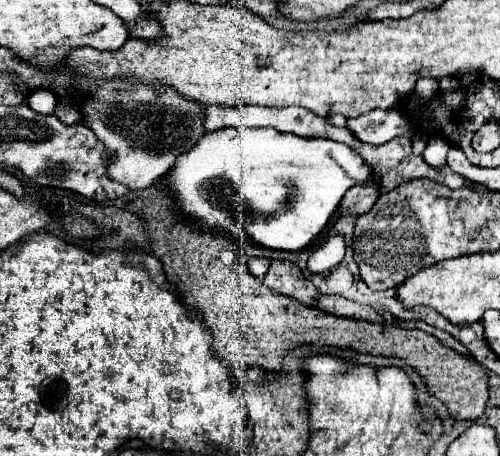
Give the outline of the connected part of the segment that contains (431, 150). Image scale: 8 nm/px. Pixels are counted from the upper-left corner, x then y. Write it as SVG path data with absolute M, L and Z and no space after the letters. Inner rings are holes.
M430 137L428 141L428 147L424 149L422 157L428 165L432 167L442 167L446 165L446 151L448 151L448 143L440 137Z

